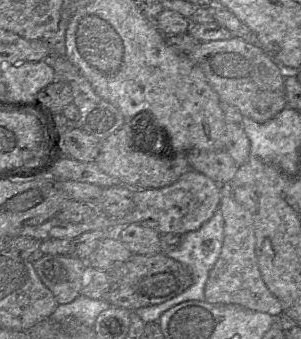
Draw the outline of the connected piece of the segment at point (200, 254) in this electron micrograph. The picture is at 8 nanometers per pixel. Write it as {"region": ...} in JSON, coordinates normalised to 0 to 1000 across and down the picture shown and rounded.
{"region":[[[724,617],[701,646],[678,658],[658,678],[601,693],[601,720],[588,735],[548,746],[558,758],[625,785],[635,794],[641,808],[641,838],[618,858],[555,891],[442,917],[452,920],[478,953],[525,953],[532,935],[548,920],[601,894],[635,885],[681,888],[681,841],[691,826],[694,805],[724,767],[741,729],[744,661],[741,631]]]}

